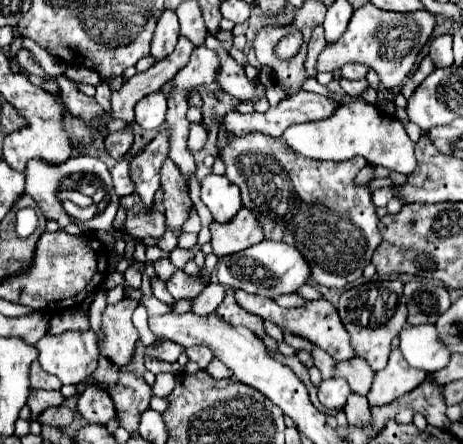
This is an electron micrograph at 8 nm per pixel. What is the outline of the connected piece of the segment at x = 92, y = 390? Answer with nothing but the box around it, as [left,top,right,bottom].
[75,384,115,426]

